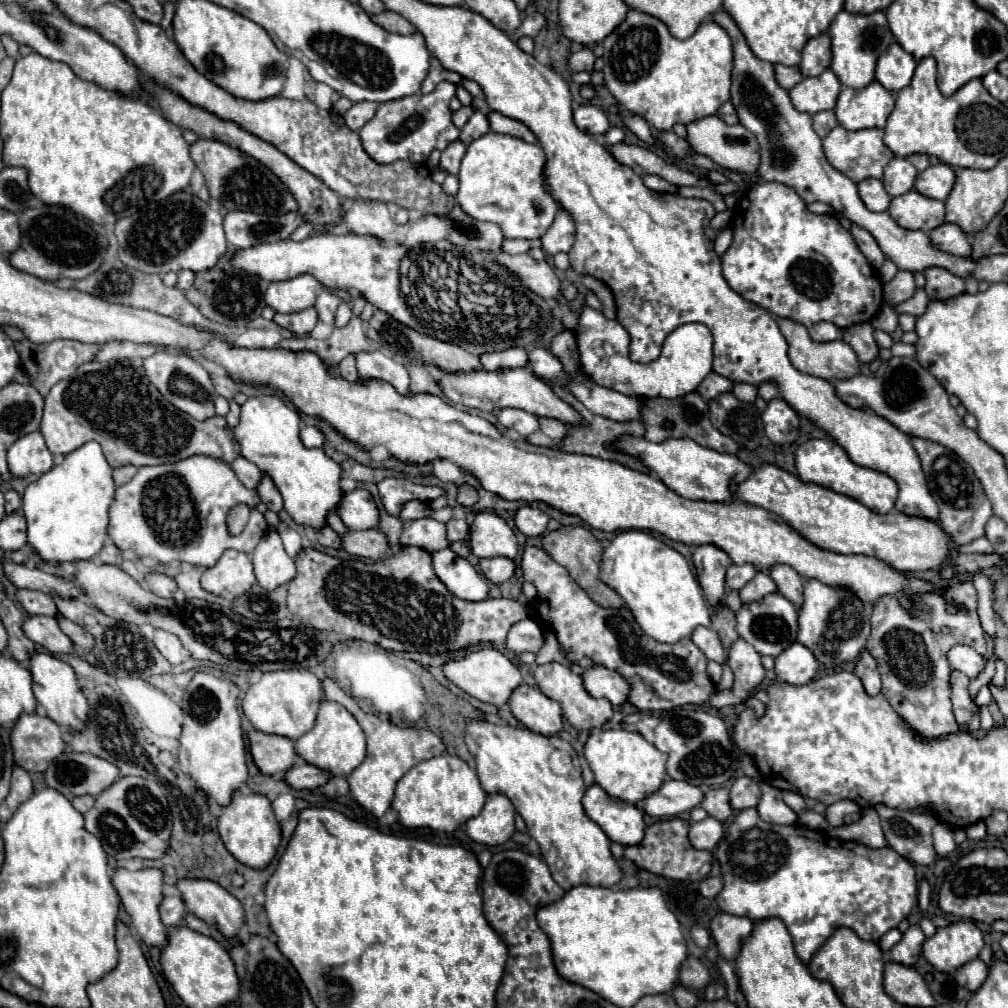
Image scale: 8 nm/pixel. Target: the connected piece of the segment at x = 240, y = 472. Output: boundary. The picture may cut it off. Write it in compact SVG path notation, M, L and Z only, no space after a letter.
M238 457L232 465L232 471L238 475L238 479L248 487L248 489L256 489L258 483L262 481L262 473L256 465L252 465L248 459L244 457Z

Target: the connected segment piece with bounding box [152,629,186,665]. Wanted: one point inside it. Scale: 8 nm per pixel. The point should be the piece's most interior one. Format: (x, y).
(168, 644)

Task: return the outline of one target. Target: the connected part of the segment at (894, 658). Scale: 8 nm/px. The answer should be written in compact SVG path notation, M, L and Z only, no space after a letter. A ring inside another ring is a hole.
M958 581L954 585L948 585L944 589L936 589L932 593L924 593L914 599L914 609L908 611L900 605L900 601L892 595L884 595L874 603L874 611L870 617L872 631L866 643L866 649L872 653L872 657L878 661L878 669L882 675L882 693L888 697L890 705L924 737L938 737L946 733L956 733L958 723L952 713L952 703L950 703L950 673L952 667L948 665L946 653L956 641L972 645L978 653L988 653L986 647L986 637L980 627L980 619L976 613L976 589L972 581ZM946 603L958 603L958 611L950 613L946 611ZM942 627L948 627L950 633L942 633Z

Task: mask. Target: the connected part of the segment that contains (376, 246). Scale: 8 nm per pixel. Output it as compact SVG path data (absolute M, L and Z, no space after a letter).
M310 235L304 241L282 239L274 243L260 243L246 249L236 249L230 265L236 269L244 269L252 275L258 275L266 281L286 281L298 275L312 275L328 289L354 289L364 295L372 305L392 313L396 321L420 331L424 329L412 313L408 313L408 305L404 305L404 295L400 293L400 261L408 249L404 245L384 245L370 235Z

